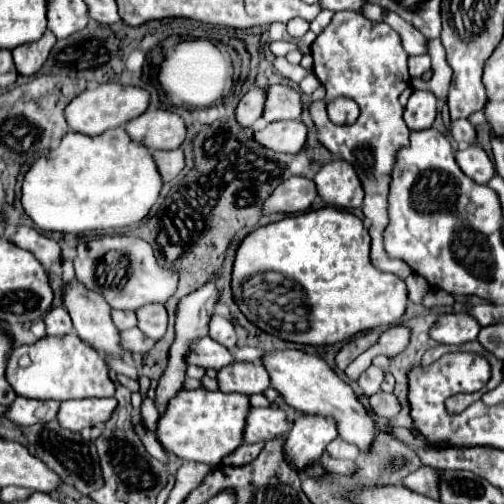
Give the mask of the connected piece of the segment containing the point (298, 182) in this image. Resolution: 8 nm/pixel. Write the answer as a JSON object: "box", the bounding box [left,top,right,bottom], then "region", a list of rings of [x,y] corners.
{"box":[262,177,316,217],"region":[[[290,177],[286,179],[266,203],[262,203],[262,217],[268,215],[298,215],[310,209],[316,199],[316,187],[312,179],[306,177]]]}

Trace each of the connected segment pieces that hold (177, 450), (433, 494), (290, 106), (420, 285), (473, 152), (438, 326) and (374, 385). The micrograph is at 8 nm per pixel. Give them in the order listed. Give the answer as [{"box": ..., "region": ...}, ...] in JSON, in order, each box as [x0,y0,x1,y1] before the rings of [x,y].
[{"box":[158,389,250,465],"region":[[[182,389],[166,413],[158,421],[158,439],[166,451],[172,451],[184,461],[198,461],[206,465],[220,465],[220,459],[242,445],[242,431],[246,429],[246,415],[250,413],[250,397],[240,393],[222,393],[208,389]]]},{"box":[404,465,440,499],"region":[[[422,465],[420,469],[416,469],[414,473],[410,473],[404,479],[404,485],[416,493],[422,493],[430,499],[438,499],[438,483],[440,483],[440,471],[434,467],[426,467]]]},{"box":[262,85,302,123],"region":[[[288,85],[266,87],[266,111],[262,113],[262,119],[266,123],[296,119],[300,111],[302,111],[302,103],[298,91],[294,91]]]},{"box":[406,273,430,303],"region":[[[418,273],[408,275],[408,277],[406,277],[406,285],[408,285],[410,301],[414,301],[414,303],[420,303],[422,297],[424,297],[424,293],[430,289],[428,281],[426,281],[422,275],[418,275]]]},{"box":[456,145,496,185],"region":[[[470,145],[462,151],[456,153],[456,163],[460,165],[460,169],[474,179],[480,185],[486,185],[496,173],[494,173],[494,165],[490,161],[490,157],[486,155],[486,151],[478,145]]]},{"box":[430,313,480,345],"region":[[[444,313],[430,329],[430,337],[446,345],[462,345],[476,339],[480,331],[478,321],[470,313]]]},{"box":[358,365,386,395],"region":[[[370,365],[370,367],[360,375],[358,383],[360,383],[360,387],[364,389],[366,395],[374,395],[376,391],[380,391],[380,385],[382,385],[382,381],[384,381],[384,375],[386,375],[384,367]]]}]

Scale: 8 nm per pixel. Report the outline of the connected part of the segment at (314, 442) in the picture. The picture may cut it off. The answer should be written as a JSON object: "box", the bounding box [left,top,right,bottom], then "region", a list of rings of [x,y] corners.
{"box":[284,415,338,467],"region":[[[300,415],[294,419],[294,427],[288,435],[284,457],[296,467],[308,467],[316,463],[326,445],[338,437],[338,429],[334,419],[326,415]]]}

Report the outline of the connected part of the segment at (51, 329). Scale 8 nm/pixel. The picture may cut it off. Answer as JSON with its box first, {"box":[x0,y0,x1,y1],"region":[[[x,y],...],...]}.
{"box":[44,307,72,335],"region":[[[54,307],[46,315],[44,323],[46,323],[48,335],[68,335],[68,333],[72,333],[72,319],[70,319],[66,307]]]}

